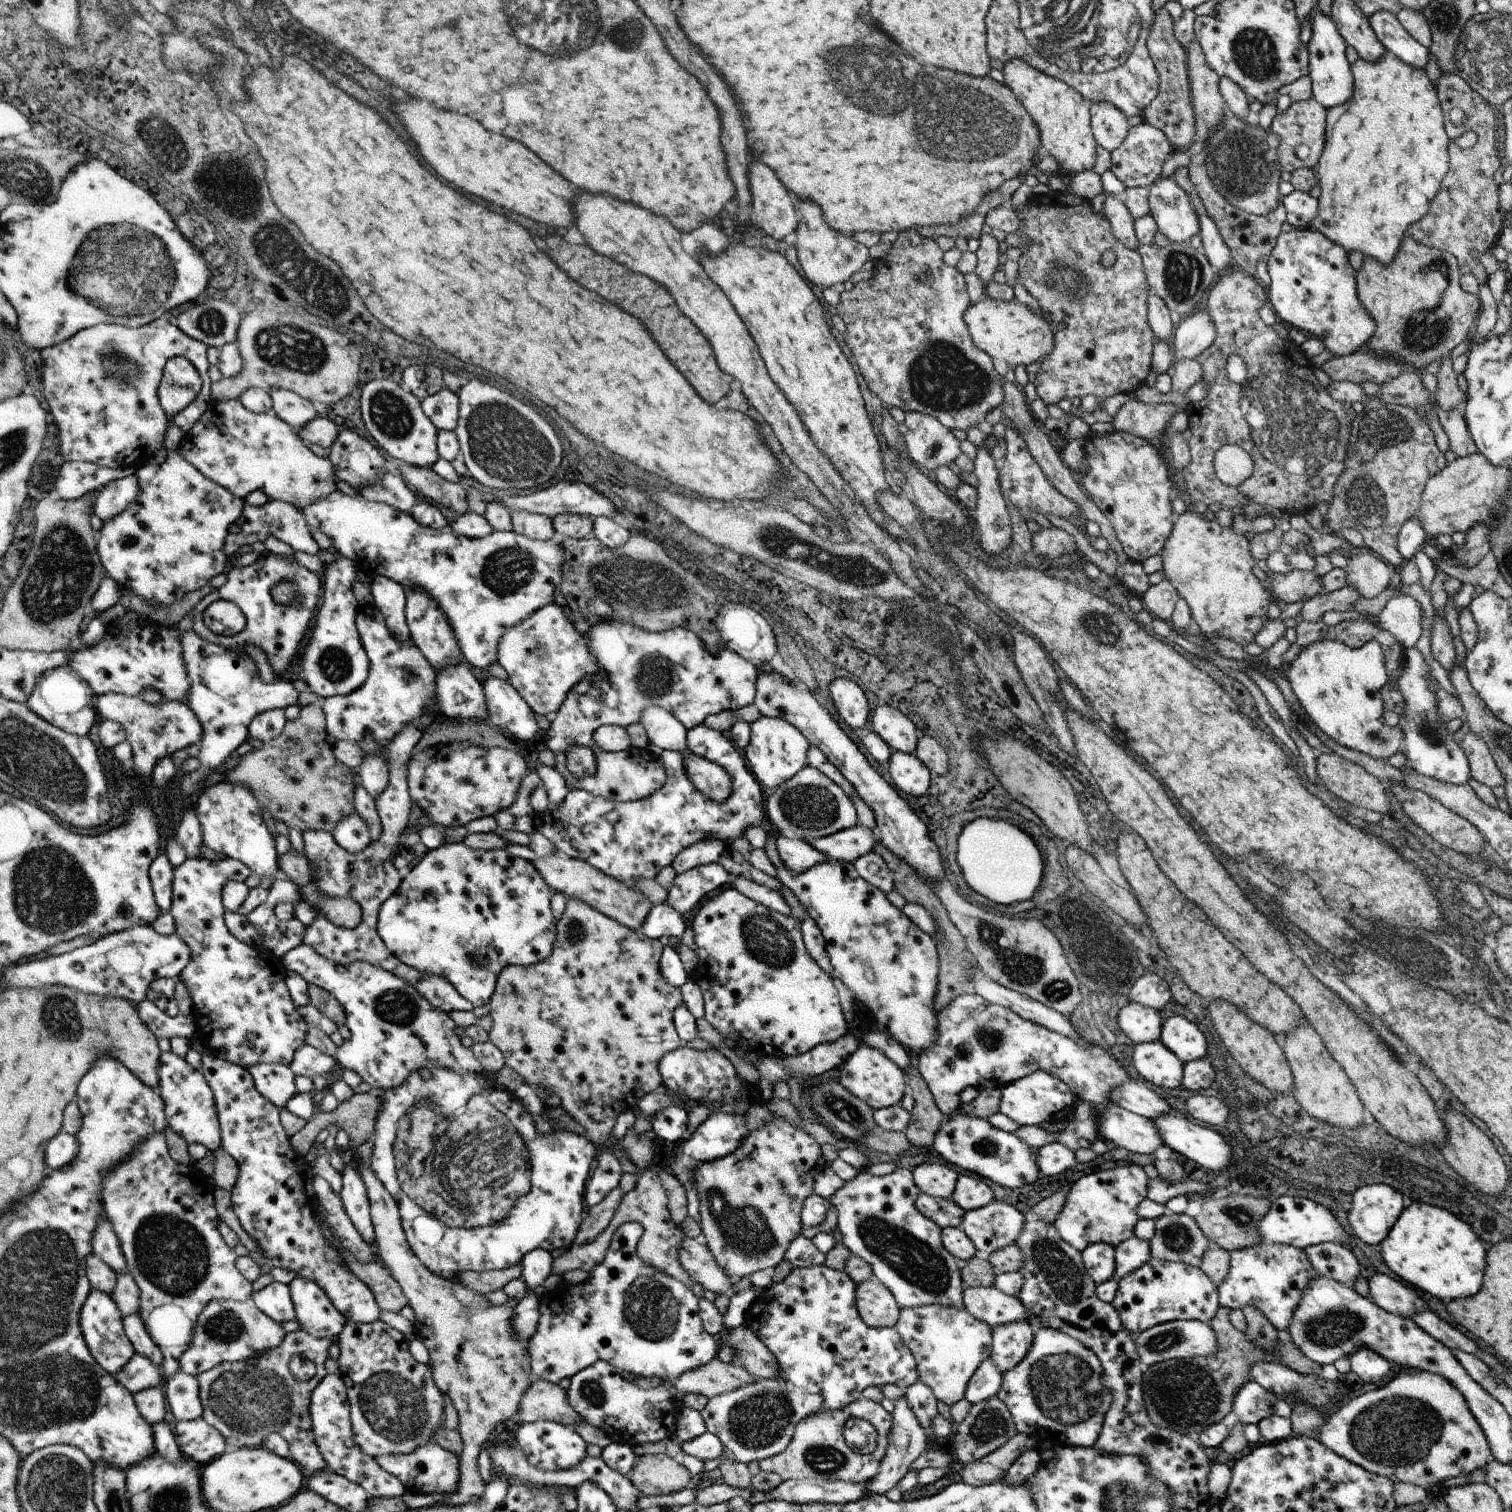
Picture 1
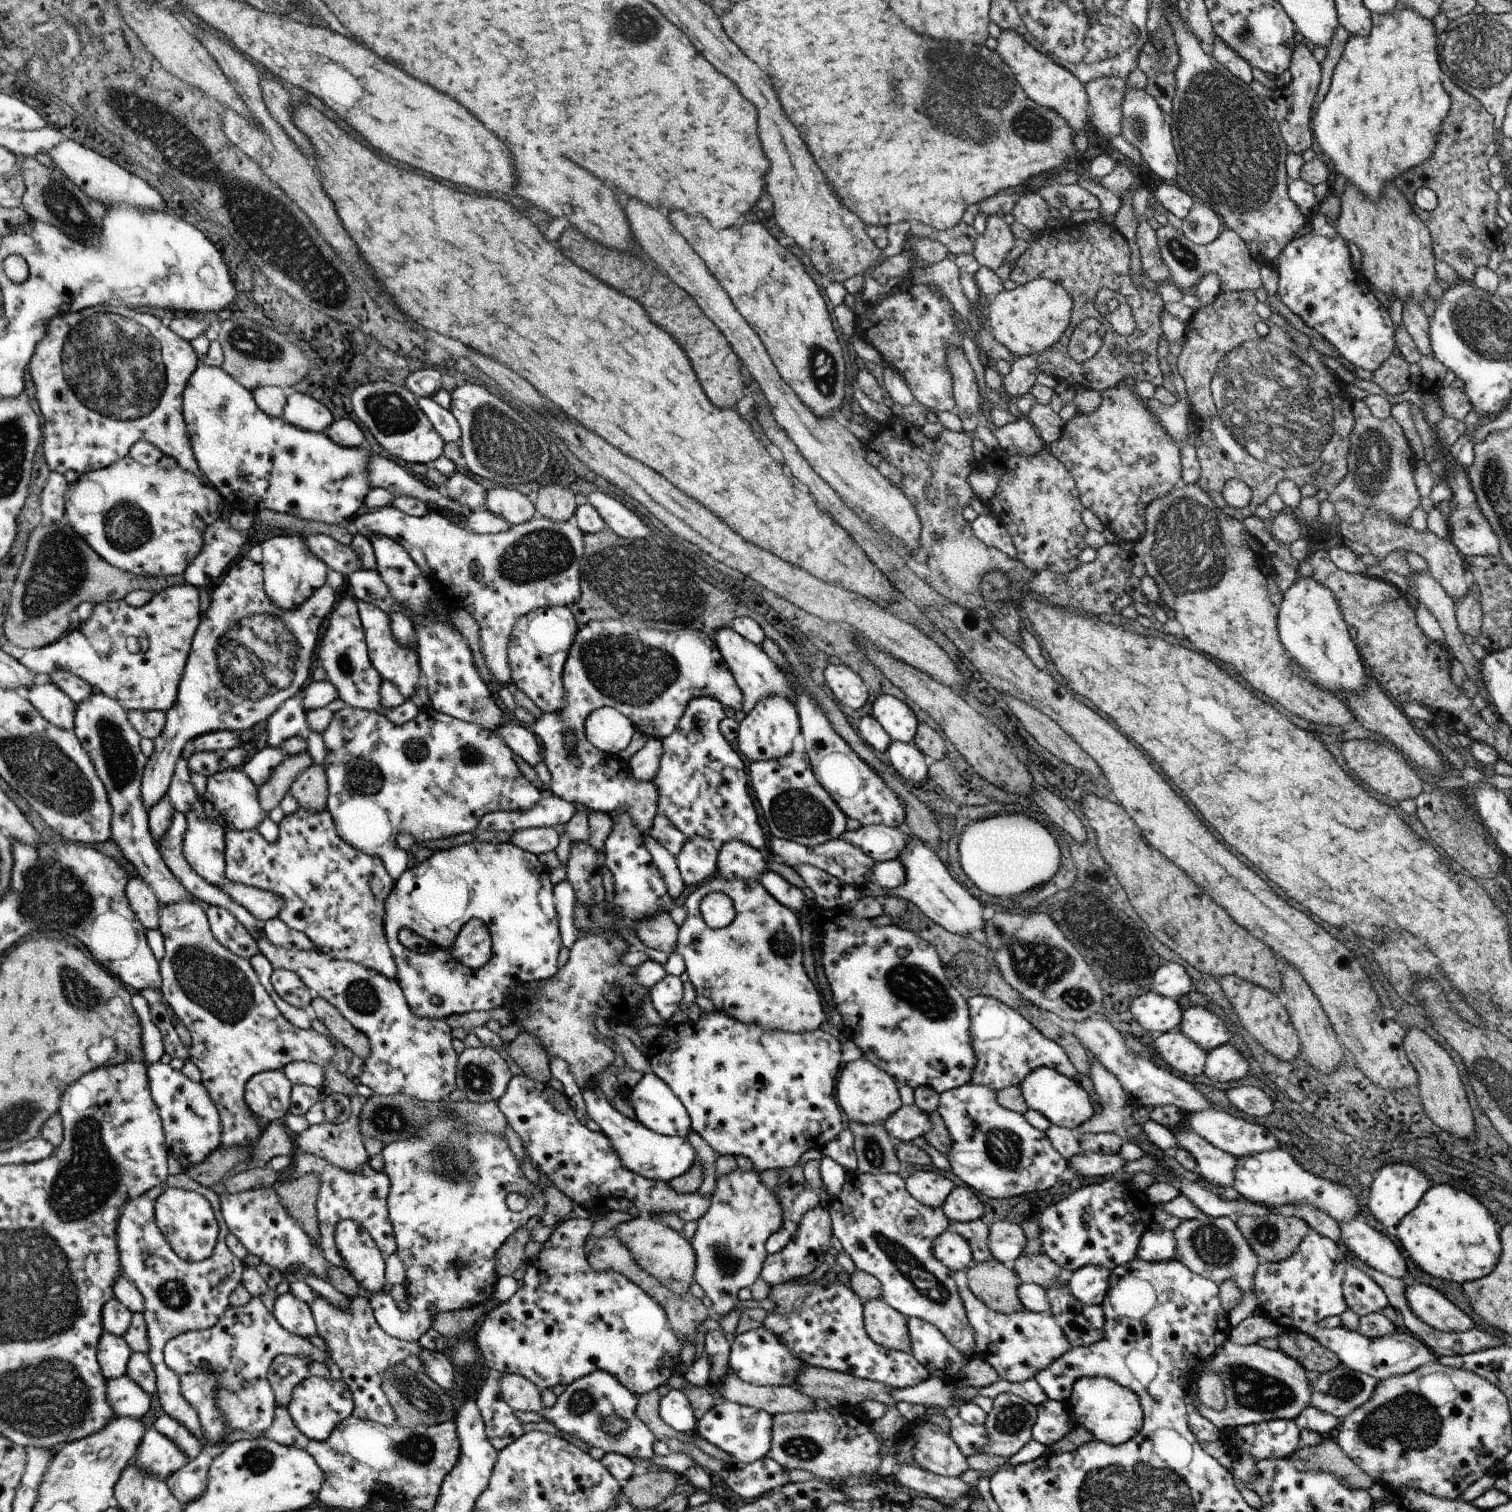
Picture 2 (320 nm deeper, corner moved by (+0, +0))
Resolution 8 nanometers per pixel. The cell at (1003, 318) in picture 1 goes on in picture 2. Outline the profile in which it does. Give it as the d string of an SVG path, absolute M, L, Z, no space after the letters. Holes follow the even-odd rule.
M1036 279L1014 290L997 294L989 305L990 314L985 318L994 338L1012 355L1037 356L1056 344L1071 323L1073 300L1068 291L1050 279Z

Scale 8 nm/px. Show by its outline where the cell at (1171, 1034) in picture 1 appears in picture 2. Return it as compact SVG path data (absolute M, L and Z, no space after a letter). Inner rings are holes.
M1201 1005L1183 1012L1180 1030L1206 1052L1230 1042L1232 1034L1222 1019Z

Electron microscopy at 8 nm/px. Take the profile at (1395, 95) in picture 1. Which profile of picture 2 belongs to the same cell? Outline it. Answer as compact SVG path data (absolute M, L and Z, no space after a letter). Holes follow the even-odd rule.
M1398 1L1393 6L1391 13L1371 13L1372 26L1367 37L1362 35L1351 35L1346 42L1344 51L1338 64L1333 70L1333 76L1331 79L1331 85L1324 100L1320 102L1316 114L1314 114L1313 136L1316 137L1318 147L1332 162L1332 175L1341 174L1344 180L1348 183L1356 184L1358 188L1367 196L1375 201L1381 190L1385 187L1388 181L1394 182L1397 177L1396 174L1402 174L1404 170L1412 168L1420 164L1435 154L1435 146L1439 138L1439 132L1441 129L1441 122L1446 118L1451 107L1451 98L1446 93L1446 89L1442 87L1440 81L1440 63L1438 62L1438 52L1436 51L1436 28L1432 19L1426 18L1424 15L1418 14L1415 10L1412 10L1409 6L1406 6L1403 2Z

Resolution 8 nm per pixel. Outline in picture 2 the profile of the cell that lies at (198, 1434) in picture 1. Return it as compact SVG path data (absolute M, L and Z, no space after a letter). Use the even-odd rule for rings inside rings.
M152 1429L143 1434L142 1442L129 1464L165 1482L175 1470L182 1468L188 1461L190 1460L187 1455L177 1445L160 1434L160 1431Z

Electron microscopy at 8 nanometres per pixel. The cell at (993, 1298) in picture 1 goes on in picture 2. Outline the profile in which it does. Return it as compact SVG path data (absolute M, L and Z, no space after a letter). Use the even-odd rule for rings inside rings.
M968 1287L961 1288L960 1294L976 1332L976 1354L996 1370L1002 1381L1021 1383L1034 1379L1037 1373L1072 1348L1052 1314L1024 1310L1007 1315L989 1309Z

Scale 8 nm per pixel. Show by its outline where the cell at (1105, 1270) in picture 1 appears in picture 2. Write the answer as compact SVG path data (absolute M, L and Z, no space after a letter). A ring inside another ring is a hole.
M1088 1265L1075 1270L1067 1282L1069 1291L1083 1305L1098 1306L1104 1302L1108 1290L1111 1270Z

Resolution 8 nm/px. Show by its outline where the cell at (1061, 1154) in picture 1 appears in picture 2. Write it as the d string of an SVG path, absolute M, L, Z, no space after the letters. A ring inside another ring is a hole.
M1082 1151L1080 1154L1069 1158L1067 1164L1074 1174L1109 1177L1116 1174L1116 1172L1124 1171L1127 1160L1118 1153L1107 1155Z

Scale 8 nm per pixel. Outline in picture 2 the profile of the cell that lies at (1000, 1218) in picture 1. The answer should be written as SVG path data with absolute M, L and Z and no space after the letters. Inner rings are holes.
M1003 1220L991 1224L989 1229L990 1252L997 1261L1006 1264L1024 1256L1028 1240L1020 1225Z

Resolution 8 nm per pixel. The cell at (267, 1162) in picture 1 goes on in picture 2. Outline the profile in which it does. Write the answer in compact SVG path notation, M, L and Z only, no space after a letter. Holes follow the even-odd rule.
M271 1188L225 1193L221 1196L223 1217L230 1231L246 1247L249 1253L256 1254L263 1263L270 1264L284 1274L294 1265L302 1265L327 1281L327 1268L330 1263L324 1258L320 1244L314 1245L304 1229L280 1204L280 1199Z

